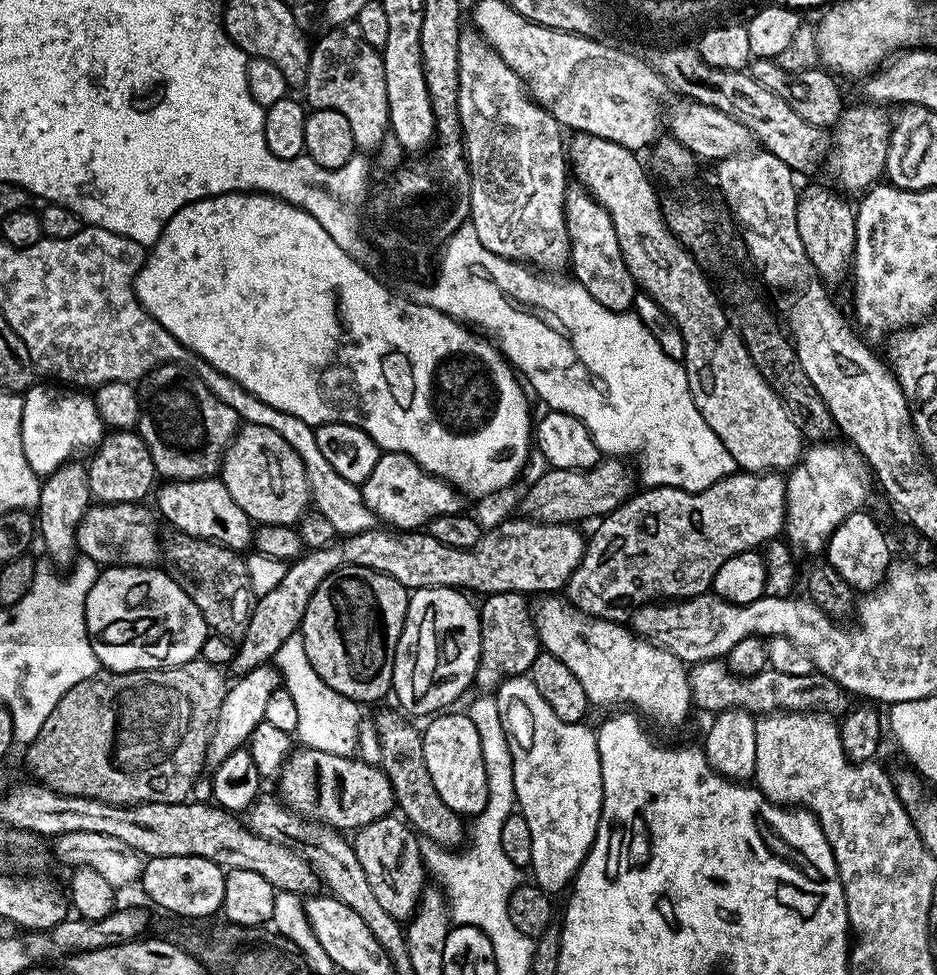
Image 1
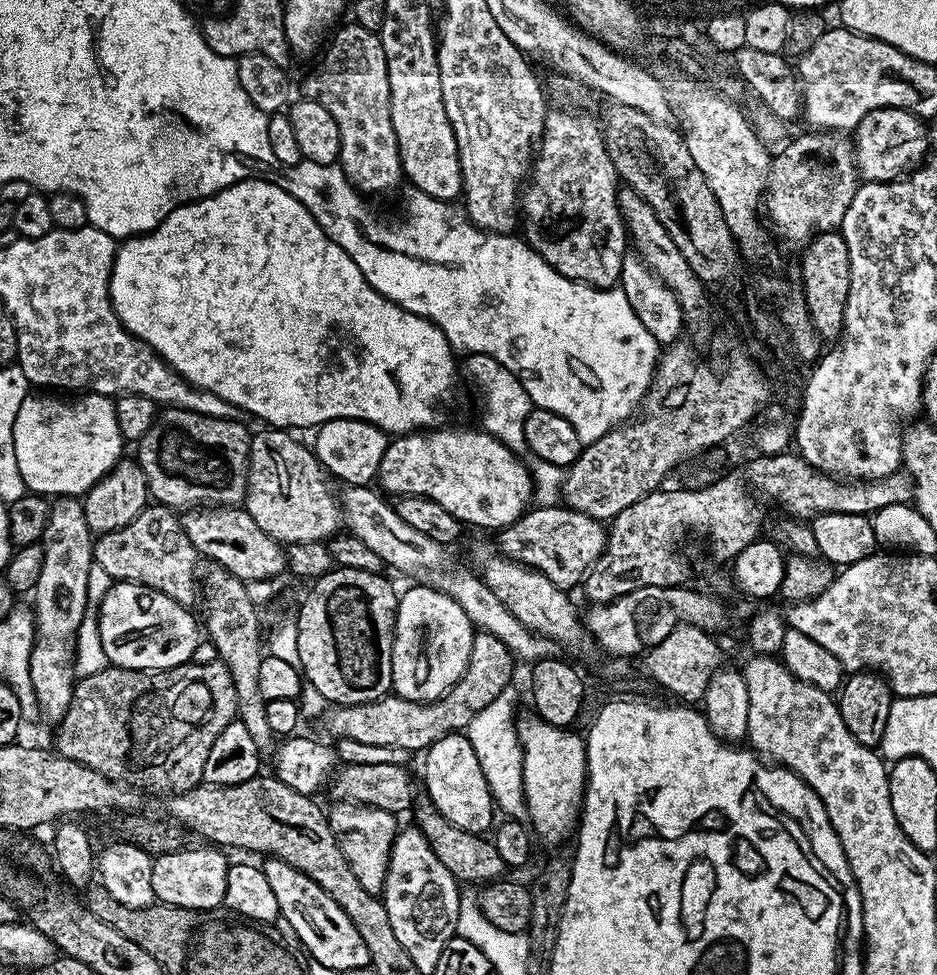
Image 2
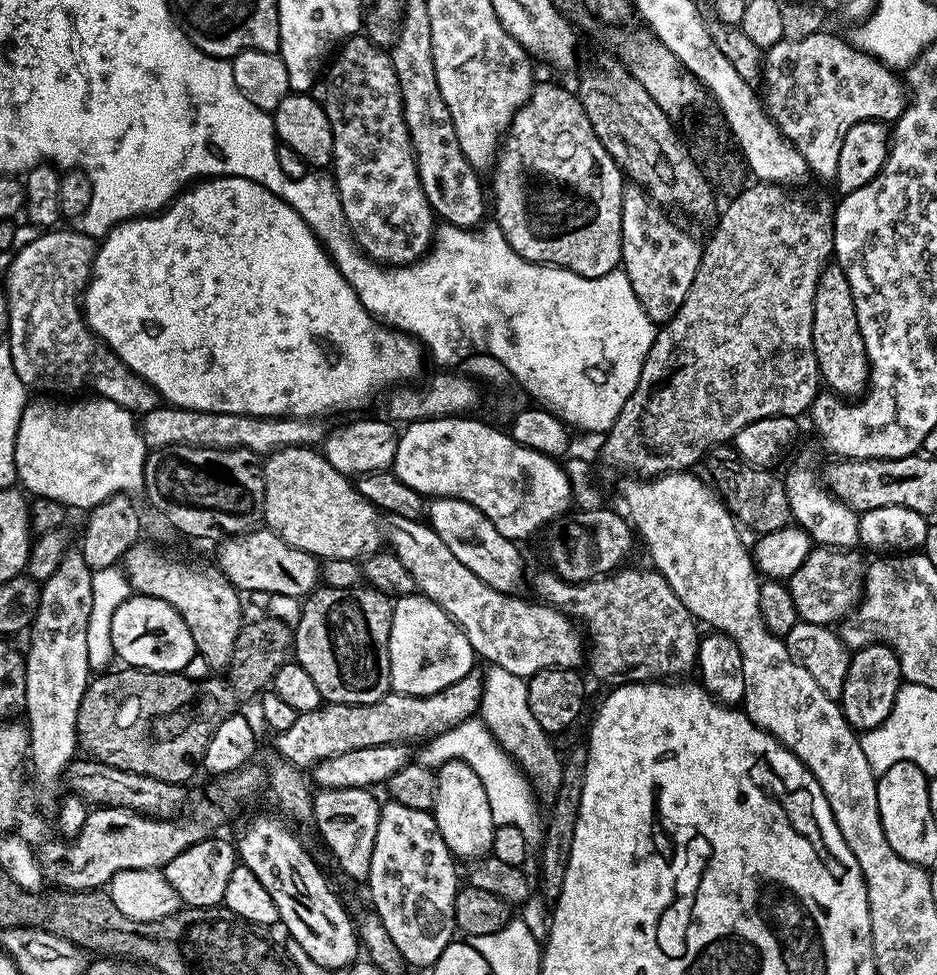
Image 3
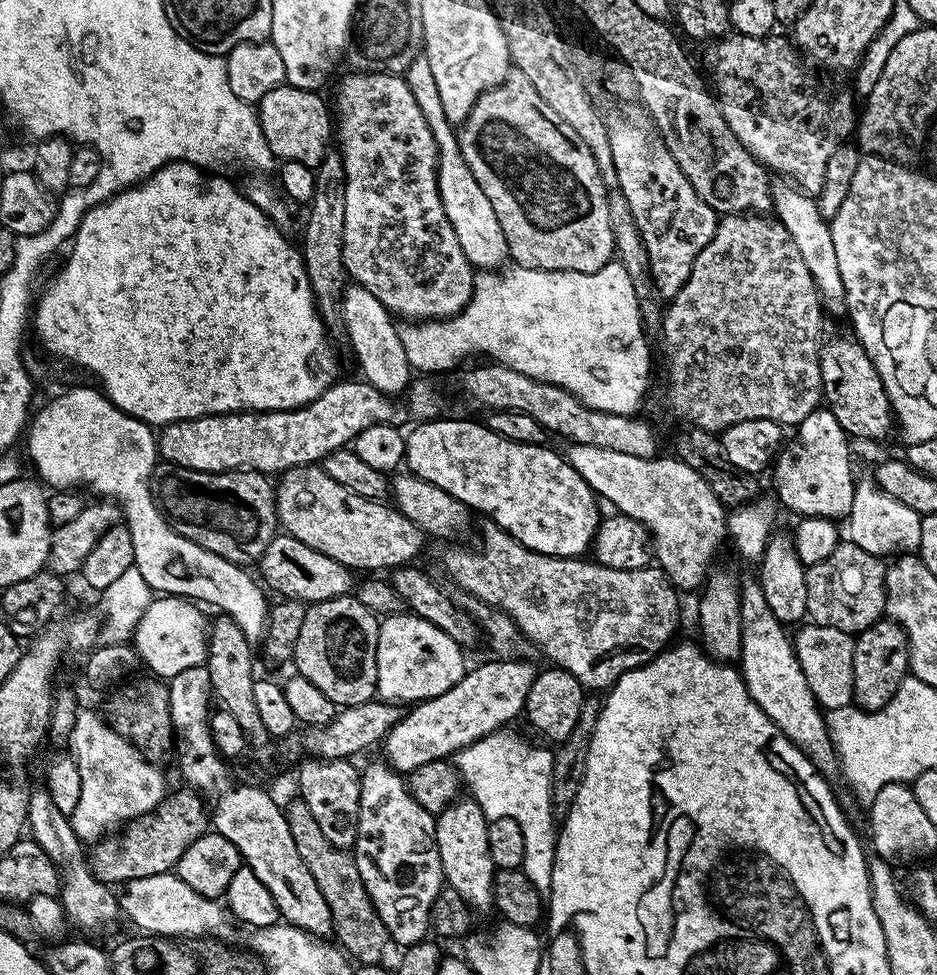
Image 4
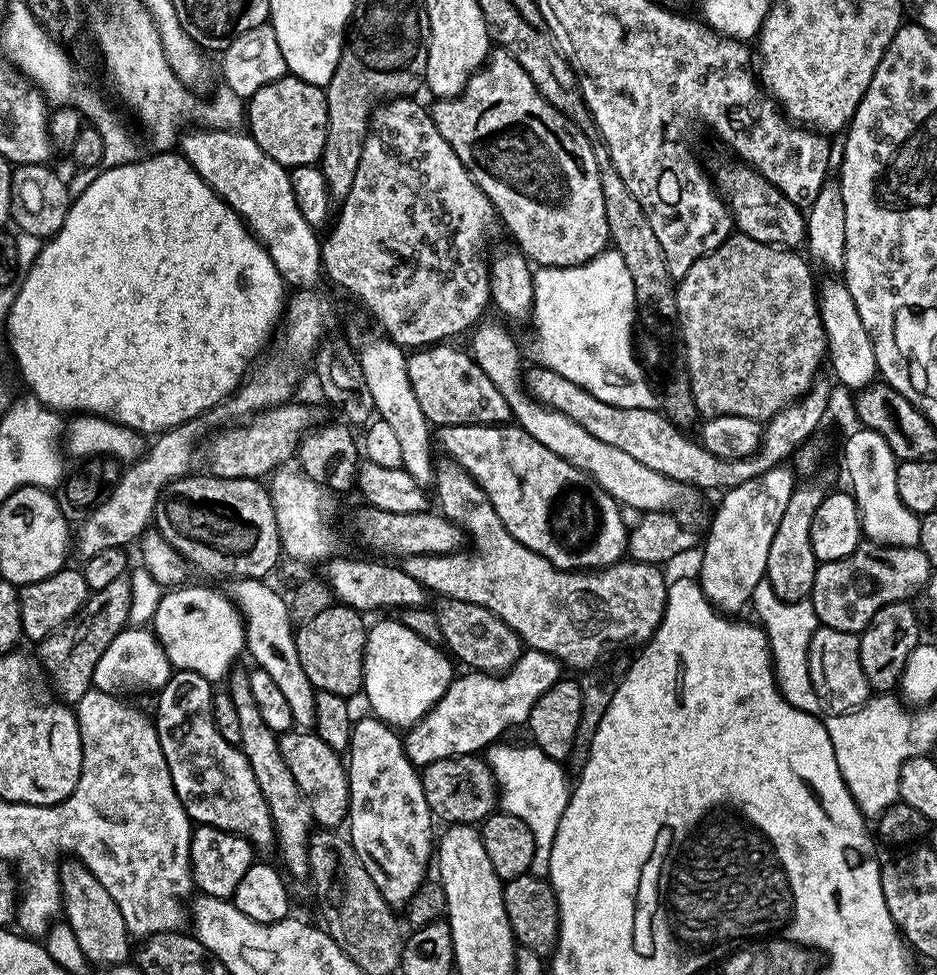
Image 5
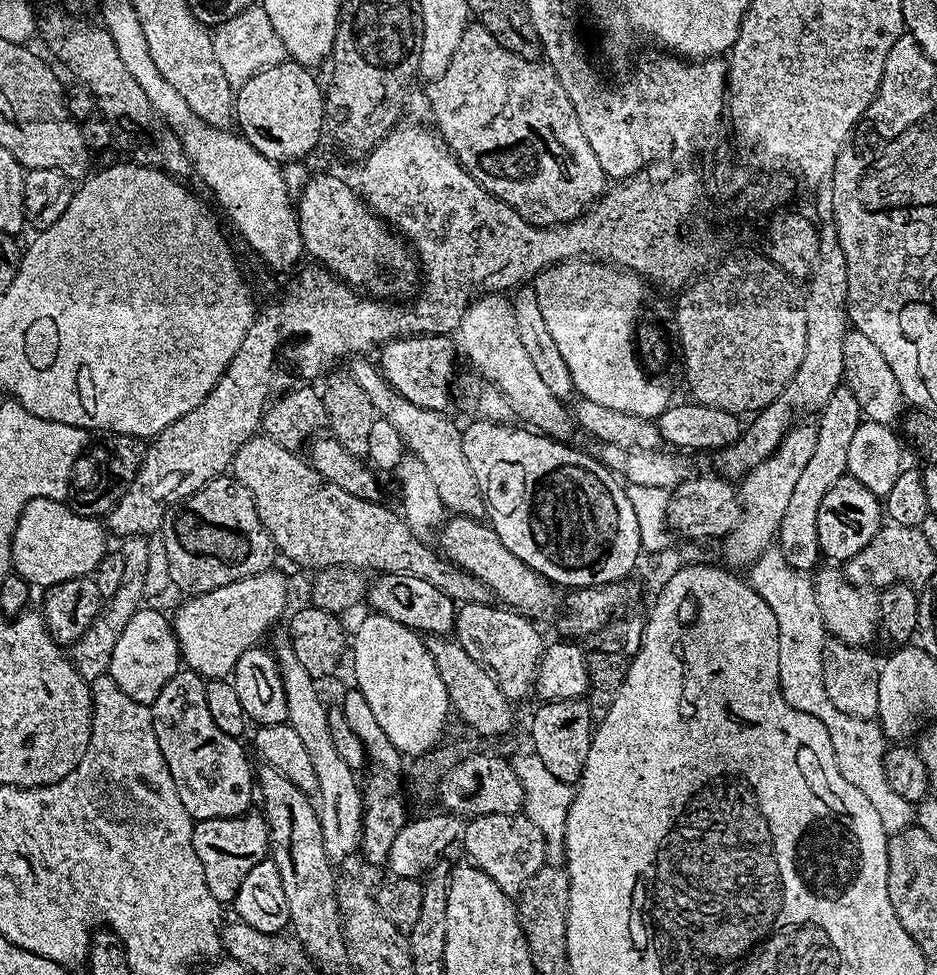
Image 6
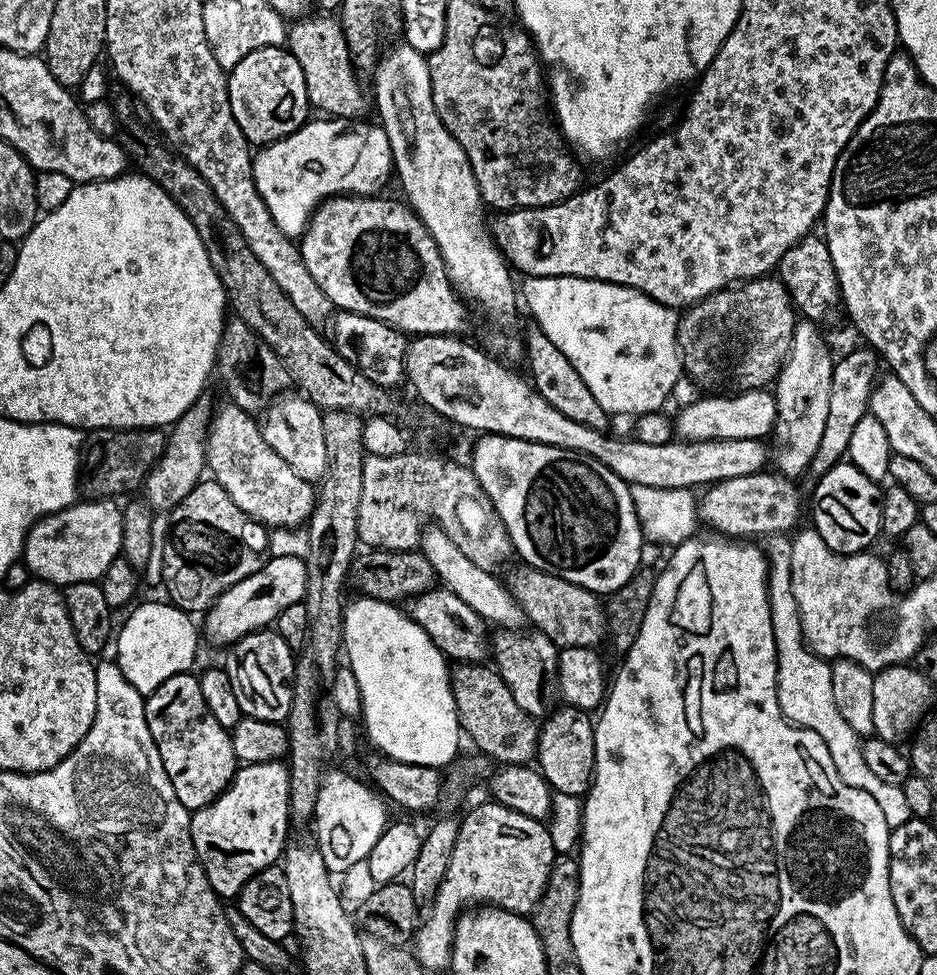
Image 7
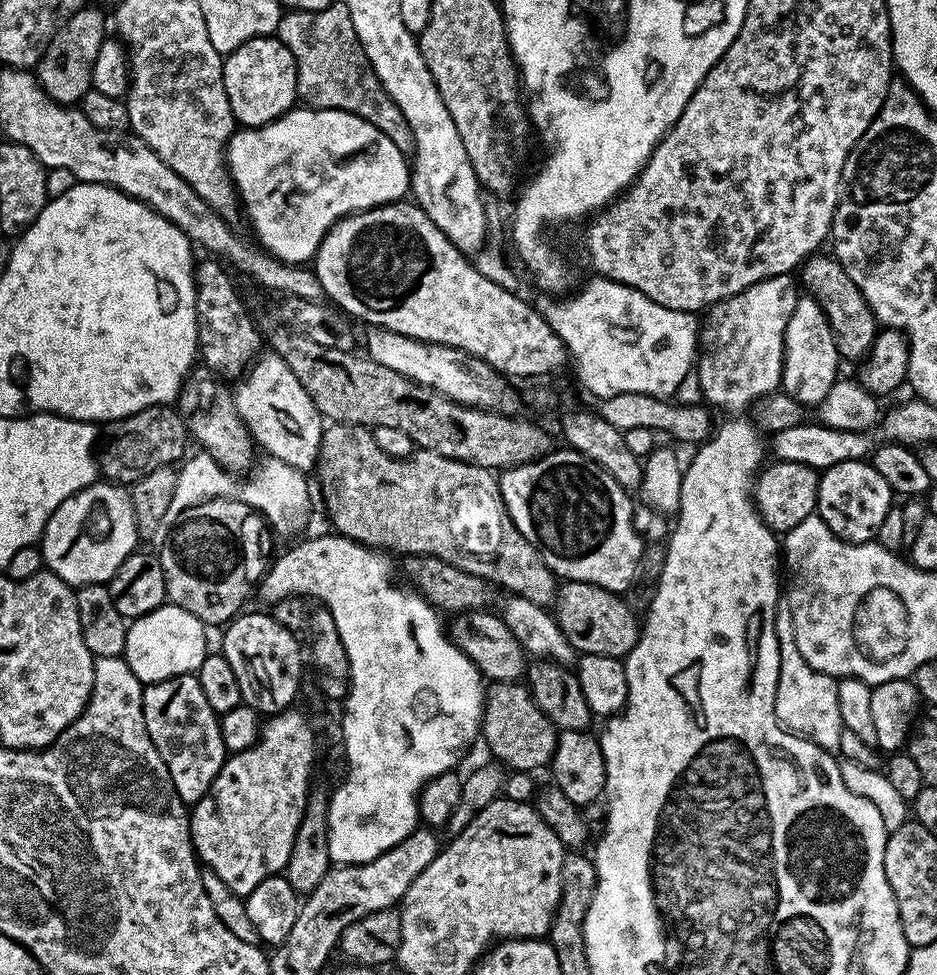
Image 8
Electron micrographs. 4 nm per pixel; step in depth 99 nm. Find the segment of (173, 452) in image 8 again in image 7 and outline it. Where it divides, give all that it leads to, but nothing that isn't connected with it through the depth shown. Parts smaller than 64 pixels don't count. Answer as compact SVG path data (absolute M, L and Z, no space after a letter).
M122 428L119 430L96 430L87 437L82 448L78 492L84 500L120 498L123 492L141 487L149 470L164 454L165 433L159 428Z

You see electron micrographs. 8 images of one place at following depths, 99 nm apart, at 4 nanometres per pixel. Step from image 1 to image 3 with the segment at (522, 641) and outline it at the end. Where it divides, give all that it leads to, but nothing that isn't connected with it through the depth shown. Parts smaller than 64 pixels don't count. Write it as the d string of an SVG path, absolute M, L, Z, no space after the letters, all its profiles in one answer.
M473 670L443 692L429 696L406 696L403 692L389 691L388 695L378 698L378 702L373 704L324 702L314 710L297 714L290 730L275 733L275 751L283 760L301 770L308 770L326 758L346 754L346 750L362 750L383 744L407 745L408 740L424 742L475 717L483 697L483 675Z

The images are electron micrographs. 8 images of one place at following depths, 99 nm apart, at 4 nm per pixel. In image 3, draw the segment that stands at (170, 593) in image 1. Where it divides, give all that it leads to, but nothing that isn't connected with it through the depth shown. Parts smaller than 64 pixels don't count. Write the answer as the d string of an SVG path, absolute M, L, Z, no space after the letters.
M139 594L129 596L126 602L122 602L122 606L118 606L118 610L114 610L114 618L110 622L110 638L116 656L119 659L124 659L123 663L127 667L137 670L183 672L184 667L190 662L190 658L197 655L190 630L186 626L186 622L182 622L182 618L177 612L169 604L158 598L150 598Z

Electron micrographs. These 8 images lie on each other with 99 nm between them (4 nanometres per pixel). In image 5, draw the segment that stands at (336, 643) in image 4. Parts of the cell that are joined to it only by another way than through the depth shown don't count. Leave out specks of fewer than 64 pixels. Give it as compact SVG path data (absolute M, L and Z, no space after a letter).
M333 606L295 629L298 658L316 692L351 698L364 683L364 644L368 640L365 617L353 608Z

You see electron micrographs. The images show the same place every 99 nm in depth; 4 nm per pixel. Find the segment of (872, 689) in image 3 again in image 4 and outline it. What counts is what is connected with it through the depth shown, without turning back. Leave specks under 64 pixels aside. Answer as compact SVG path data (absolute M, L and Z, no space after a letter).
M881 618L855 637L854 646L854 700L865 712L885 708L900 689L900 683L910 672L908 635L895 620Z

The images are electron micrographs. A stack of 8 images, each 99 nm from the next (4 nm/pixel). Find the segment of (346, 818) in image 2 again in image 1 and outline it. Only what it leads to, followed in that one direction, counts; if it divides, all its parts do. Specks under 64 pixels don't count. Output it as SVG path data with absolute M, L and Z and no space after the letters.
M389 814L359 829L355 836L354 847L358 862L362 862L362 871L366 873L374 898L378 898L386 914L394 919L401 922L411 920L426 891L424 856L420 853L421 841L417 833L399 815Z

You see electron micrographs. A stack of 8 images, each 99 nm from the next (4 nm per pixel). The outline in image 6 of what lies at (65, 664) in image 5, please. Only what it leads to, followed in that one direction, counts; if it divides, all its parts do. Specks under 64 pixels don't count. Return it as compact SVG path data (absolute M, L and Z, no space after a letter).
M130 536L122 540L118 548L122 554L122 563L126 566L122 570L122 582L118 590L114 590L114 594L101 603L98 618L90 622L90 630L86 630L82 638L78 638L70 645L71 662L84 680L91 682L100 676L108 675L110 658L114 654L114 646L118 646L118 638L122 638L122 630L126 630L130 618L134 618L134 614L139 612L145 603L146 566L150 566L152 557L148 543L149 537L146 536Z

